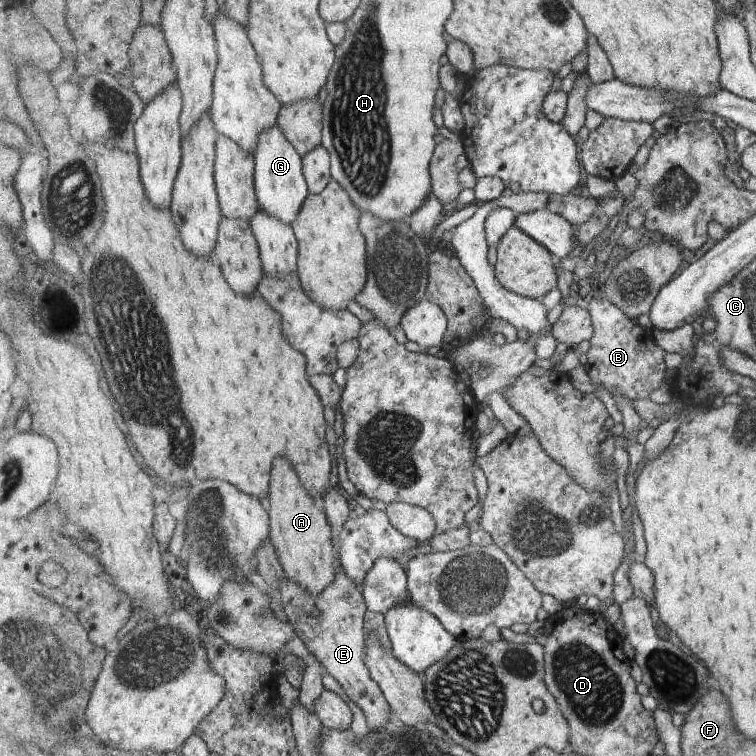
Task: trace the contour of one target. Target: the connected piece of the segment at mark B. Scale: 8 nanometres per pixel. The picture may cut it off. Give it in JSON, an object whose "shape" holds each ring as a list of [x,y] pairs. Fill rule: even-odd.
{"shape":[[[587,297],[588,310],[594,324],[594,335],[587,352],[588,376],[593,385],[599,384],[610,393],[621,392],[632,400],[649,398],[649,394],[665,381],[667,351],[659,346],[651,330],[633,324],[624,310],[606,298]]]}

